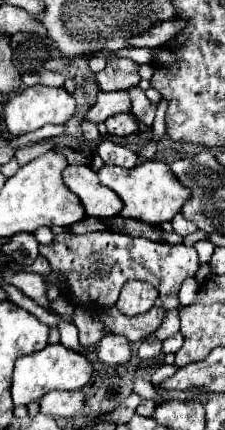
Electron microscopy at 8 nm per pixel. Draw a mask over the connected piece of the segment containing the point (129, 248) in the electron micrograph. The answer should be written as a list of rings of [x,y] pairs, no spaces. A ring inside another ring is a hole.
[[[60,232],[54,236],[54,242],[48,245],[39,245],[39,254],[46,256],[52,264],[52,284],[58,284],[58,274],[64,272],[66,296],[76,302],[78,306],[100,304],[102,308],[114,306],[122,286],[128,280],[146,280],[154,284],[160,292],[160,300],[164,306],[164,320],[160,328],[154,332],[158,340],[166,340],[180,328],[178,316],[178,290],[182,282],[196,274],[200,262],[194,248],[184,244],[166,244],[154,242],[148,238],[138,238],[120,232],[92,232],[84,236],[76,236],[72,232]]]

